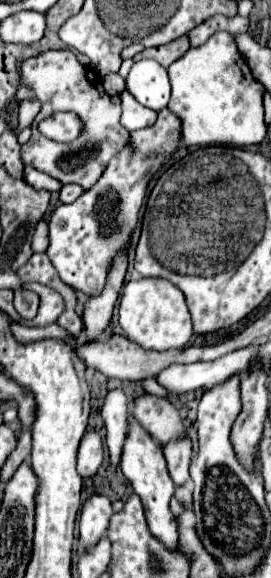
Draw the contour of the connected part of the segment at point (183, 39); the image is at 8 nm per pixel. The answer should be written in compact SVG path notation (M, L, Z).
M180 36L176 40L172 40L166 46L158 46L158 48L146 48L146 52L156 52L156 62L160 62L164 68L168 68L174 60L178 60L186 50L190 48L190 40L188 36Z

